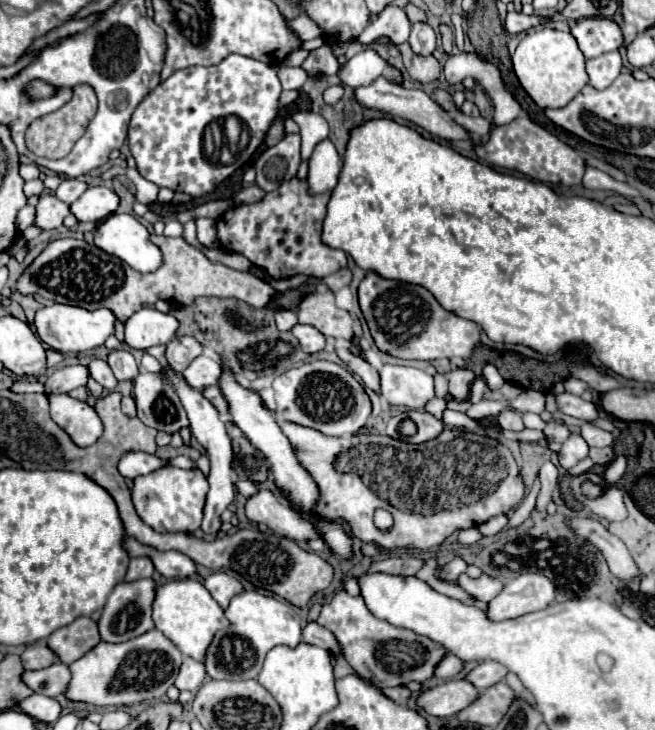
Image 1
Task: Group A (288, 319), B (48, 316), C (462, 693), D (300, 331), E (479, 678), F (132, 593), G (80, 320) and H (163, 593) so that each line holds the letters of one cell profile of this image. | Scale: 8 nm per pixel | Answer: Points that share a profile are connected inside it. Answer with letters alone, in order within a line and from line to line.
A
B G
C
D
E
F
H

